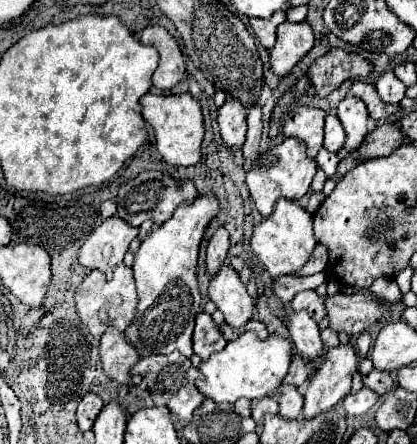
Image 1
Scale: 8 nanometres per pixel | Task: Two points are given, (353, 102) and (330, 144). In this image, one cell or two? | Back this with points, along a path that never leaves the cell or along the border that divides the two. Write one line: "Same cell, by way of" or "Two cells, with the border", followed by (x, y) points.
Two cells, with the border (335, 113), (346, 133), (346, 141), (344, 146), (342, 146), (340, 154)

